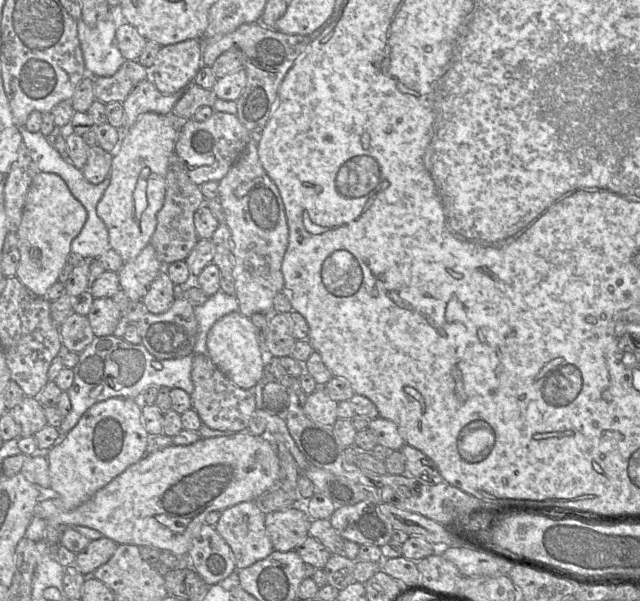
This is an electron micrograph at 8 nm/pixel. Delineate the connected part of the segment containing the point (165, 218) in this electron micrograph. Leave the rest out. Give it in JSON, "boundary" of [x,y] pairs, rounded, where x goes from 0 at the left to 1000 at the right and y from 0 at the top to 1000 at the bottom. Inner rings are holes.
{"boundary":[[[272,253],[264,265],[256,338],[245,356],[244,381],[233,404],[256,443],[275,434],[289,434],[309,404],[303,358],[320,334],[311,309],[297,300],[283,265]]]}

